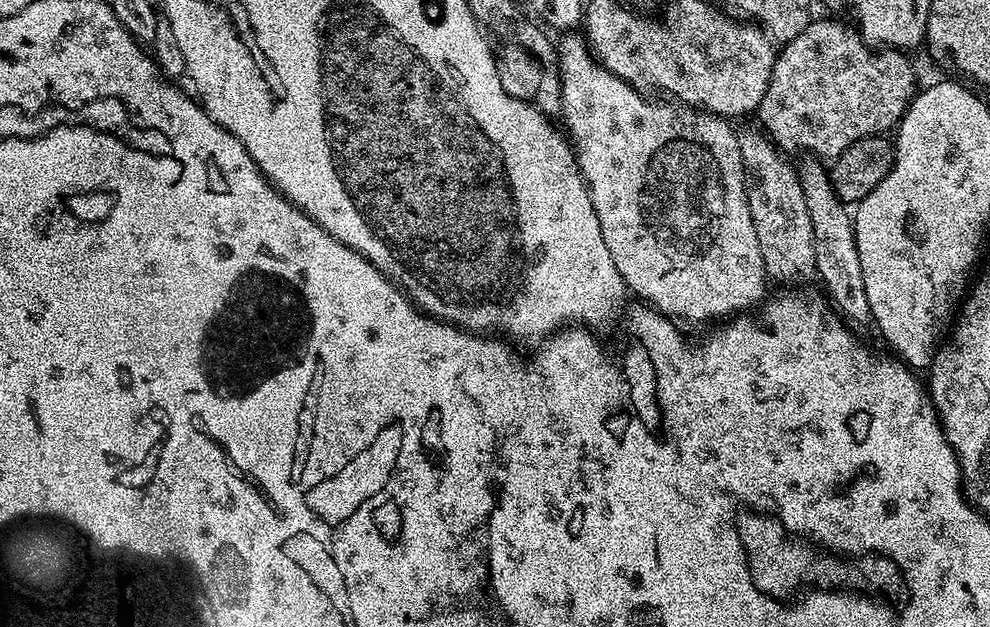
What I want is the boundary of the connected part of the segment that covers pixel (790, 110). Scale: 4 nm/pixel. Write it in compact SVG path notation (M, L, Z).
M813 19L806 26L806 30L802 30L802 34L798 34L798 38L788 41L777 51L776 61L770 74L770 82L766 86L766 94L762 98L758 109L758 117L760 116L760 123L758 124L764 135L776 145L781 153L804 152L800 154L811 154L816 158L825 158L824 156L828 156L827 158L838 157L842 154L842 150L846 150L854 142L858 142L862 138L891 133L906 114L906 110L912 104L912 99L916 97L918 91L916 72L912 69L911 62L904 57L907 55L900 50L877 50L873 48L871 44L865 42L859 31L851 23L849 24L843 24L840 20Z

